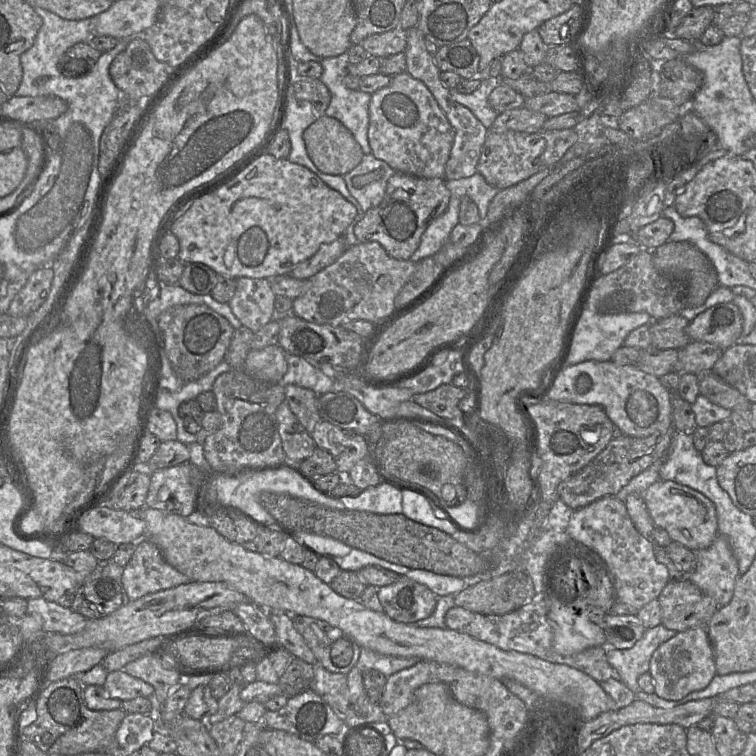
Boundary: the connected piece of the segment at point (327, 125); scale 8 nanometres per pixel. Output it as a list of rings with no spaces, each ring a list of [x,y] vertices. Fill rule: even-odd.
[[[319,115],[303,133],[306,150],[323,173],[345,175],[361,161],[364,152],[353,134],[336,118]]]

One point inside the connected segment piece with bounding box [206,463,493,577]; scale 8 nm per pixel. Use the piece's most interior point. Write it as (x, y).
(372, 522)

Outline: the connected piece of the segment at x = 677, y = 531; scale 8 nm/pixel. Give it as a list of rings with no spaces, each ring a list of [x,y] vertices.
[[[659,479],[644,491],[642,497],[655,526],[666,530],[672,541],[692,551],[709,547],[719,535],[714,503],[693,488]]]

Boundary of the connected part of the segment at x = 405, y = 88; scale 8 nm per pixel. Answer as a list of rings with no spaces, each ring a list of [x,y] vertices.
[[[407,71],[394,75],[390,84],[372,93],[369,104],[368,140],[373,155],[397,172],[422,178],[445,178],[445,166],[454,143],[455,130],[429,88]]]

